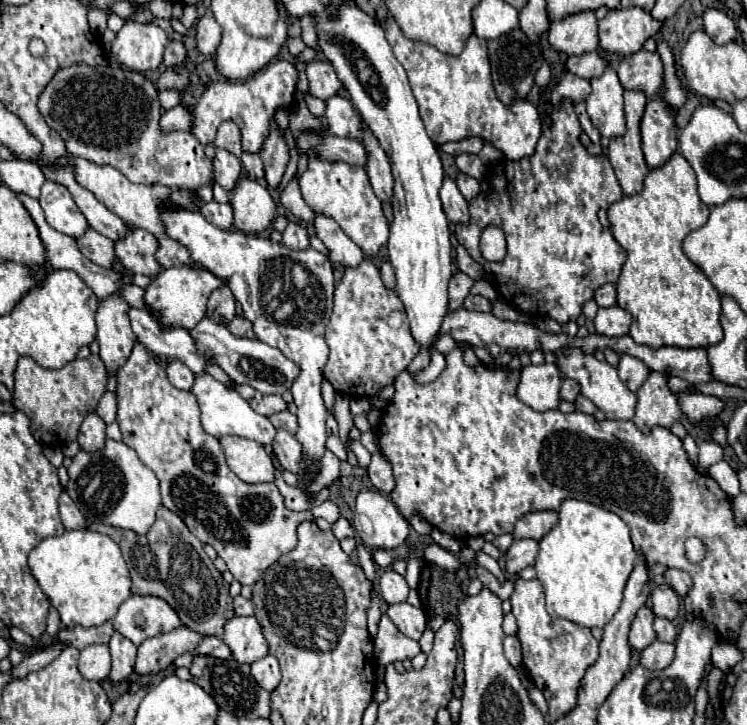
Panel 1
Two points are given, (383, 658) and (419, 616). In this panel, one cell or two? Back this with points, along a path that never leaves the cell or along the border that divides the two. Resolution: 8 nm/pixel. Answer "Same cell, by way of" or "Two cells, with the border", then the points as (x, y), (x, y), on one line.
Two cells, with the border (385, 609), (392, 622), (396, 624), (398, 630), (404, 636), (418, 641)

